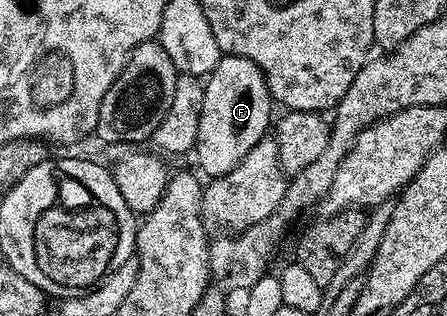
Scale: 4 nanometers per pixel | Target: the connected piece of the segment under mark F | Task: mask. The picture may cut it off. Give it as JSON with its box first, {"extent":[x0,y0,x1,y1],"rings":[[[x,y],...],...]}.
{"extent":[196,55,272,179],"rings":[[[223,55],[216,69],[205,76],[204,82],[204,109],[200,109],[200,133],[196,148],[197,170],[203,176],[218,179],[221,175],[232,173],[232,169],[236,169],[236,165],[248,157],[252,145],[267,138],[272,127],[272,100],[264,73],[256,64],[248,61],[248,57]]]}

